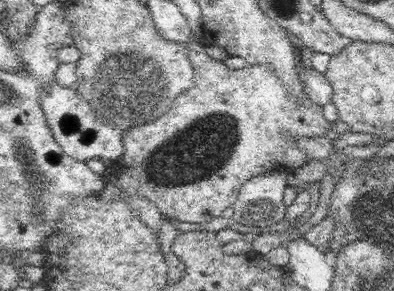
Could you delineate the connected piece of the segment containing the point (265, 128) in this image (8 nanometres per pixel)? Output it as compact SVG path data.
M190 39L187 42L189 54L189 61L194 70L194 85L188 91L180 93L178 97L172 102L170 109L164 115L161 115L158 119L150 121L150 123L138 123L134 124L134 127L125 129L122 134L122 143L124 151L117 159L116 173L117 175L113 180L117 182L117 186L123 191L134 195L139 195L145 200L148 200L155 207L161 211L165 218L173 219L174 221L184 223L204 223L210 221L214 217L220 217L224 213L225 209L232 206L237 200L240 188L244 183L253 177L267 174L270 172L285 172L286 174L292 173L294 169L302 167L303 163L306 163L309 159L307 155L301 150L301 148L295 144L296 139L301 137L316 137L323 136L326 132L331 131L329 127L329 121L324 118L324 112L322 112L322 106L312 103L305 91L302 91L302 99L296 101L295 97L283 87L283 82L279 80L276 75L275 69L270 64L257 64L242 69L232 69L226 66L223 61L216 61L209 57L204 51L204 46L201 42L194 39Z

